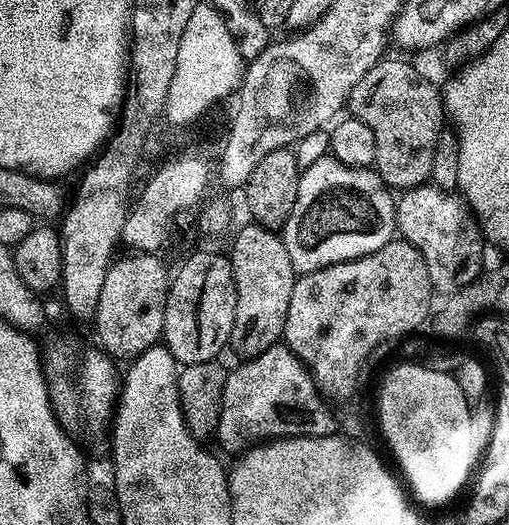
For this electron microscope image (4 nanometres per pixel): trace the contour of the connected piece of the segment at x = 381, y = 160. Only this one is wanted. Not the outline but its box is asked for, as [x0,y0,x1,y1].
[348,57,444,189]

